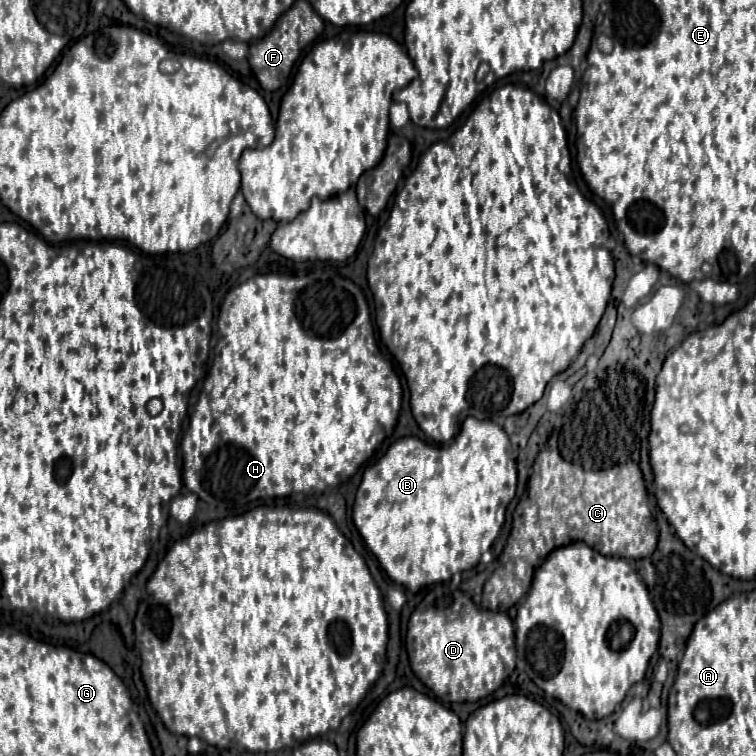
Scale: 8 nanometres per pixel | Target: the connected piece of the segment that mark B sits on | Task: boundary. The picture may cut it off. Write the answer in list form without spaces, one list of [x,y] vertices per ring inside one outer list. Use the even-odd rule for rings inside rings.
[[[468,416],[464,422],[462,422],[462,428],[460,428],[460,434],[454,438],[454,442],[448,447],[426,444],[422,442],[420,438],[414,438],[414,436],[406,436],[406,438],[398,438],[396,442],[392,442],[388,446],[388,450],[370,466],[364,468],[362,472],[362,482],[356,490],[356,500],[354,500],[354,508],[352,508],[352,518],[354,518],[354,524],[358,528],[358,532],[362,534],[362,538],[366,540],[368,548],[372,550],[372,554],[380,560],[382,568],[386,570],[386,574],[406,586],[408,590],[412,592],[418,592],[422,586],[426,586],[428,582],[440,582],[440,580],[450,580],[452,574],[456,572],[462,572],[462,570],[470,570],[478,564],[480,560],[480,554],[492,549],[492,546],[502,528],[502,522],[504,522],[504,512],[506,512],[506,506],[510,504],[510,500],[514,498],[516,494],[516,462],[514,458],[510,456],[510,440],[506,436],[506,432],[494,424],[492,420],[478,420],[474,416]]]

